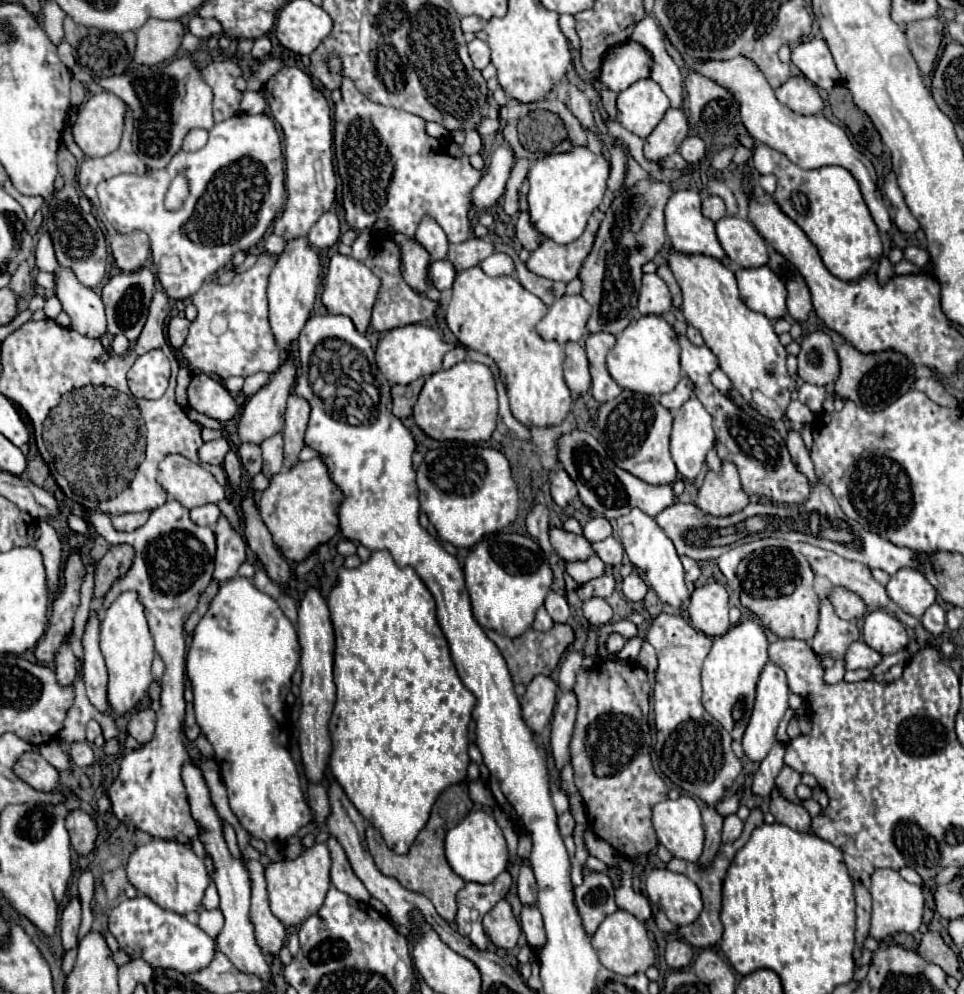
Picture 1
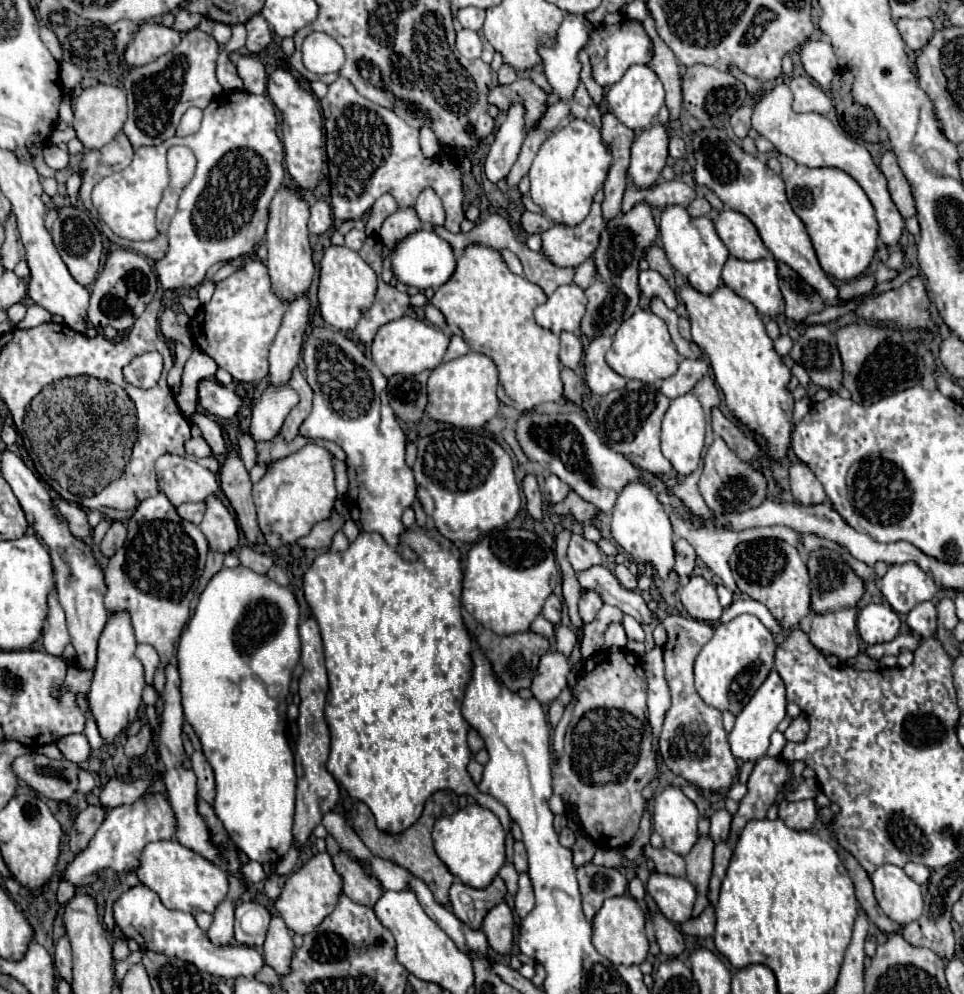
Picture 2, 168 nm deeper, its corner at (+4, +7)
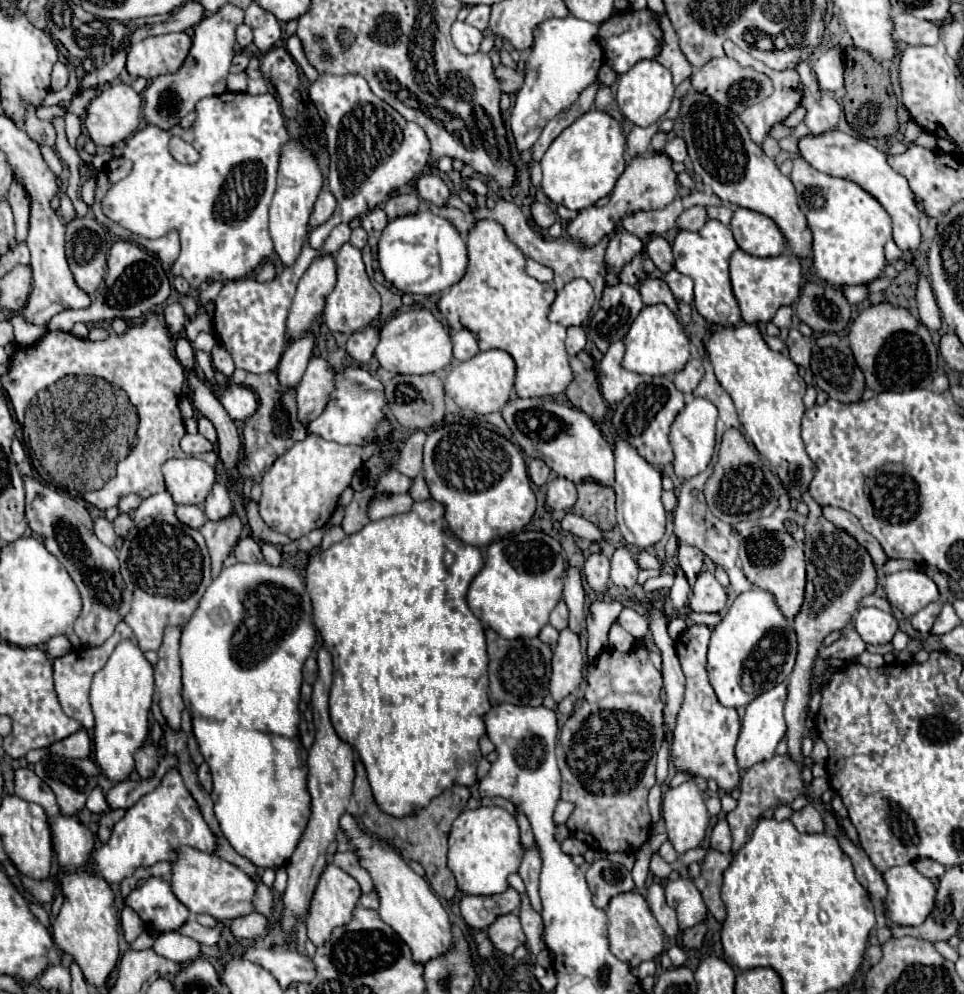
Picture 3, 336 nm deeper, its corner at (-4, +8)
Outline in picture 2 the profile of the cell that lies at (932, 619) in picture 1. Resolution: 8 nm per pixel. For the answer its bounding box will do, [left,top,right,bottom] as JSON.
[906,602,936,638]

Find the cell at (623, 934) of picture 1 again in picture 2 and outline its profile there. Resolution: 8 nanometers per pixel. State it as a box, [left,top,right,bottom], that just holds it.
[592,894,648,966]

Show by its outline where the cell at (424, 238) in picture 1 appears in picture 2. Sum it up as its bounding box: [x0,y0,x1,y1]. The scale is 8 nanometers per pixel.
[414,188,444,226]

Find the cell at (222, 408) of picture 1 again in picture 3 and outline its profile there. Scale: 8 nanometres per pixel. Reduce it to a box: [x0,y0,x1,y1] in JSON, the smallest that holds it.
[218,383,258,421]

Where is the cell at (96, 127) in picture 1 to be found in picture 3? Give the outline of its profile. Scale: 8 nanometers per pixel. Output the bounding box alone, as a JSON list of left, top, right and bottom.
[84,83,142,147]

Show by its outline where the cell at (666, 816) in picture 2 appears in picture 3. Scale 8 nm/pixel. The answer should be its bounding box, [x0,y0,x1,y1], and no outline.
[662,781,710,855]

